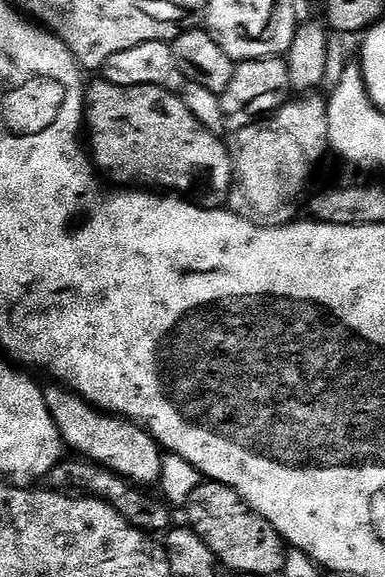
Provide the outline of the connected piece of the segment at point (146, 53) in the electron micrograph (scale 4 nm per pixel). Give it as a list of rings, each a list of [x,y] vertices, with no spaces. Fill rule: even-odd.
[[[144,42],[135,44],[135,48],[127,48],[127,52],[115,52],[111,60],[107,60],[103,67],[104,81],[120,86],[161,86],[164,90],[170,90],[172,94],[178,94],[191,108],[195,115],[208,130],[214,134],[224,135],[227,119],[221,99],[218,94],[203,88],[203,84],[193,82],[185,75],[185,70],[179,64],[172,45],[167,42]]]

